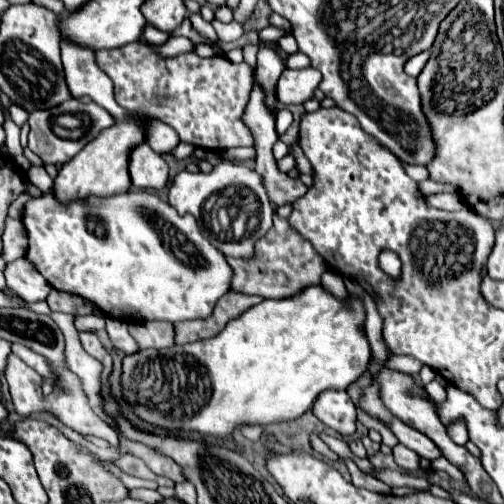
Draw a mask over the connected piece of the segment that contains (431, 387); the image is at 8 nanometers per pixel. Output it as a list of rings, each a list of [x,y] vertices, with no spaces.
[[[433,380],[431,384],[425,384],[425,390],[427,390],[427,392],[433,396],[433,400],[439,402],[439,404],[447,400],[447,392],[445,392],[445,388],[443,388],[437,380]]]

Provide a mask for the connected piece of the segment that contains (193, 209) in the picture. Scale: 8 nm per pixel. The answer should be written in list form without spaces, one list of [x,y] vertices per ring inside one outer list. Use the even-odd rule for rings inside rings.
[[[223,160],[209,174],[191,174],[187,170],[175,174],[169,186],[169,204],[177,208],[179,214],[193,214],[201,234],[225,256],[253,256],[253,244],[273,226],[273,206],[265,194],[261,176],[239,162]]]

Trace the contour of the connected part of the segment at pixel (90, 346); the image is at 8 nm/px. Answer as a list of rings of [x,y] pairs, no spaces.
[[[79,332],[79,340],[81,340],[81,346],[85,348],[85,352],[89,352],[93,358],[97,358],[101,364],[103,364],[103,374],[101,378],[105,380],[109,368],[111,368],[111,356],[109,352],[103,348],[103,344],[99,342],[99,338],[93,334],[93,332]]]

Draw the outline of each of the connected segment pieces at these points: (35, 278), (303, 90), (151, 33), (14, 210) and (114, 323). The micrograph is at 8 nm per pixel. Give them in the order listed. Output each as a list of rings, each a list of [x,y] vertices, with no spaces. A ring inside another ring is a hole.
[[[27,256],[9,262],[5,266],[5,278],[7,278],[7,286],[15,290],[29,304],[45,300],[47,294],[51,292],[47,280],[37,272],[37,268],[33,268],[33,264],[29,264]]]
[[[311,66],[303,70],[285,68],[285,72],[277,82],[277,100],[285,106],[305,104],[309,98],[313,98],[319,82],[321,82],[321,74]]]
[[[145,26],[143,38],[145,38],[147,42],[151,42],[151,44],[163,44],[163,42],[169,38],[169,34],[167,34],[167,32],[161,32],[161,30],[155,30],[153,26]]]
[[[21,194],[11,206],[9,206],[9,218],[13,220],[21,220],[21,212],[23,212],[23,206],[31,200],[33,196],[31,194]]]
[[[107,318],[107,328],[105,328],[105,330],[107,330],[113,346],[119,348],[121,352],[133,354],[133,352],[139,350],[139,348],[137,348],[137,342],[135,342],[135,340],[129,336],[129,332],[127,332],[127,322]]]

